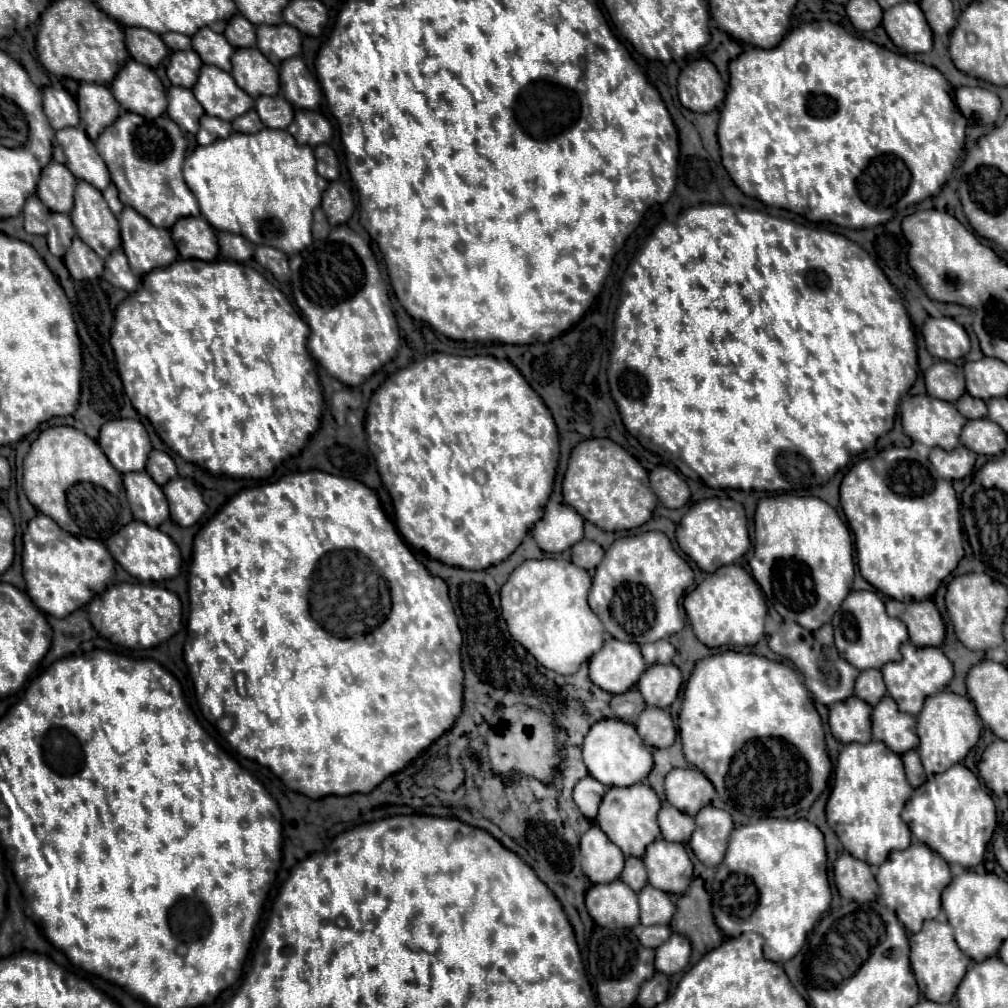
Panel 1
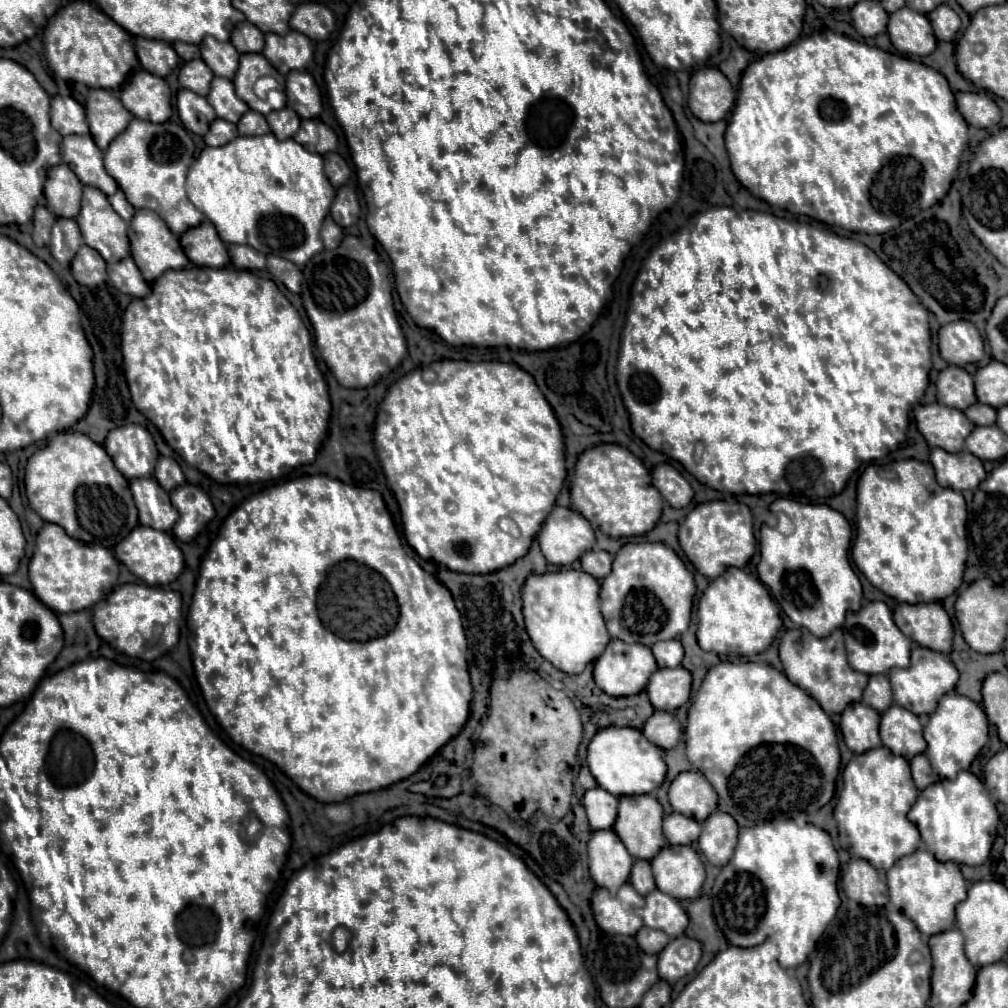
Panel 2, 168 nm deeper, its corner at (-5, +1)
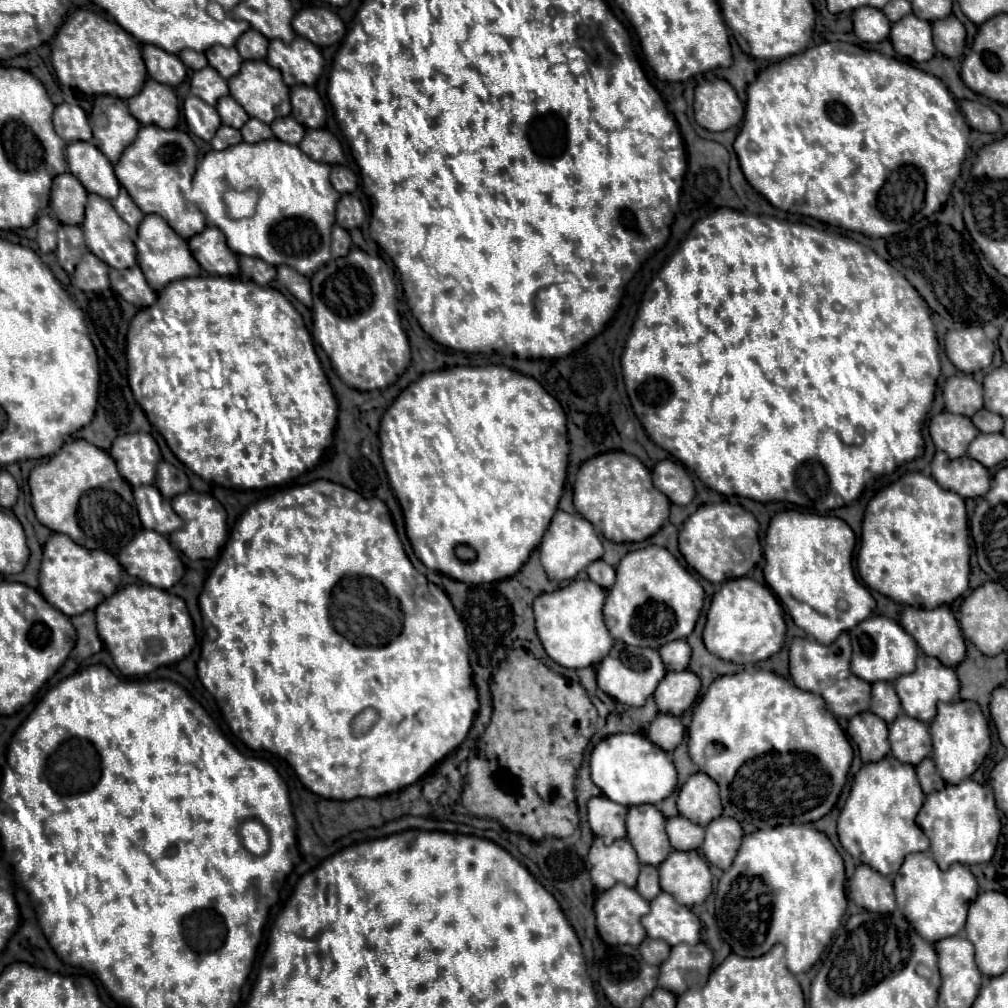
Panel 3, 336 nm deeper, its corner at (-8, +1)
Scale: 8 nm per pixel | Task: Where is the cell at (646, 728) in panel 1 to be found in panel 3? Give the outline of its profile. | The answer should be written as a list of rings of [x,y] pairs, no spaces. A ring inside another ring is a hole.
[[[659,714],[647,730],[647,738],[665,752],[673,752],[681,744],[683,736],[685,736],[685,728],[681,720],[671,714]]]

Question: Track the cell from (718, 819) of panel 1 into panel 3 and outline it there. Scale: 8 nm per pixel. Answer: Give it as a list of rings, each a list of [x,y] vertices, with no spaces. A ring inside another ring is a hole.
[[[715,818],[707,828],[705,828],[705,842],[701,846],[705,858],[721,868],[727,870],[741,846],[743,830],[737,820],[733,818]]]

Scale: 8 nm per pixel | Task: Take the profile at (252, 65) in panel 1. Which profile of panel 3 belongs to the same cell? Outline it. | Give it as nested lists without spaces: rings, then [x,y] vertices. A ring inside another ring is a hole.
[[[243,62],[239,74],[227,80],[231,96],[243,106],[243,110],[265,124],[271,124],[279,116],[279,106],[289,102],[289,86],[285,86],[281,72],[273,70],[267,62]]]

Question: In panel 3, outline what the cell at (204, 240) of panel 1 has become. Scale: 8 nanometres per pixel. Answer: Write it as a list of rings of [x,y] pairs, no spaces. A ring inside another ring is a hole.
[[[207,226],[201,234],[189,238],[189,248],[207,274],[229,278],[239,276],[239,256],[229,250],[221,230]]]

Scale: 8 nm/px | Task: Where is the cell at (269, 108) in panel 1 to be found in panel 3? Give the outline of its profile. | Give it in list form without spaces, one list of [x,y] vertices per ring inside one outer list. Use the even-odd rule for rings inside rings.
[[[285,116],[285,118],[277,118],[273,124],[271,124],[271,130],[275,134],[277,140],[285,142],[285,144],[291,144],[291,146],[297,146],[305,134],[305,128],[293,118],[293,116]]]

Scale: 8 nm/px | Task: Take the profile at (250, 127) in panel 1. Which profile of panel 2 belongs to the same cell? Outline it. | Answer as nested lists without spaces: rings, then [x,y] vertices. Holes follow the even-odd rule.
[[[248,110],[248,112],[240,118],[240,122],[238,122],[238,132],[240,132],[242,136],[258,136],[258,134],[270,132],[270,128],[268,128],[266,118],[264,118],[260,112]]]

